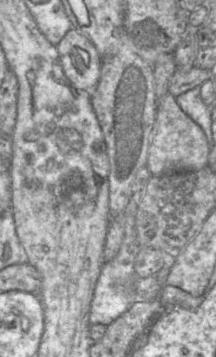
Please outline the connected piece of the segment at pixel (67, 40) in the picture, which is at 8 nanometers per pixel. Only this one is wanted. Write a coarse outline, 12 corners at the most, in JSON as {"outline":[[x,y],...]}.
{"outline":[[71,28],[56,45],[63,72],[92,95],[102,57]]}

